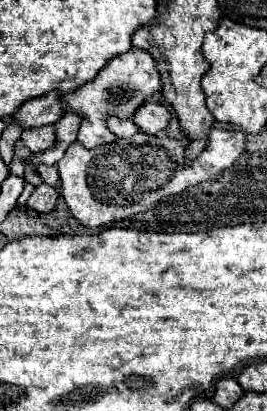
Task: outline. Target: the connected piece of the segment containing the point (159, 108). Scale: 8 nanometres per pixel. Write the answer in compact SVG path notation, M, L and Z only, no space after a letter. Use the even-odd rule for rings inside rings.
M145 102L145 106L141 106L141 112L133 116L133 122L141 132L161 134L171 122L171 112L159 102Z

